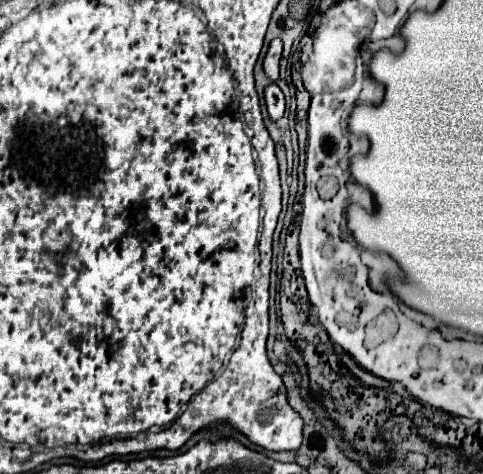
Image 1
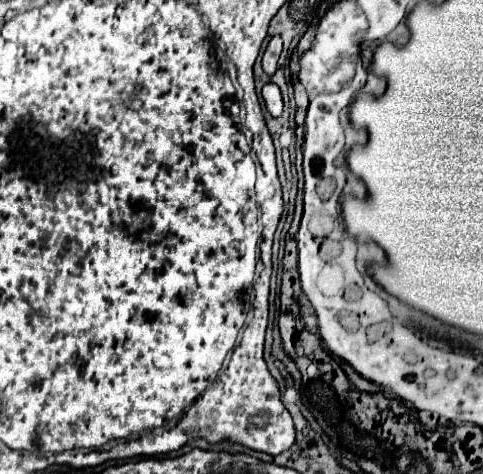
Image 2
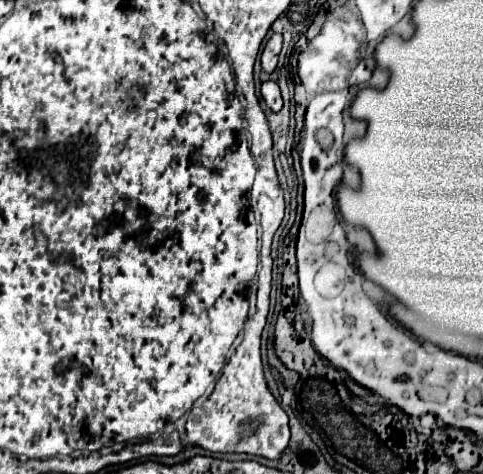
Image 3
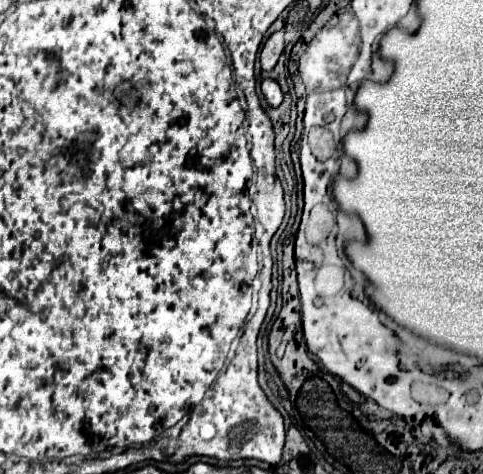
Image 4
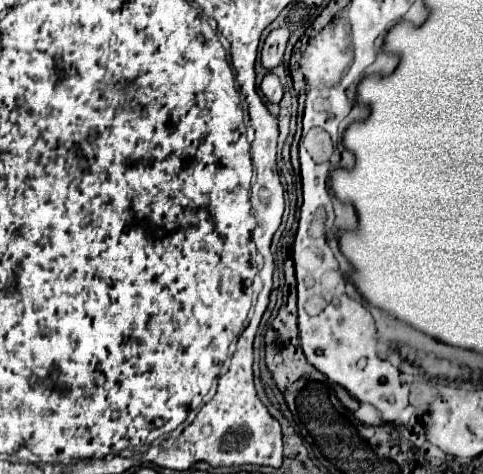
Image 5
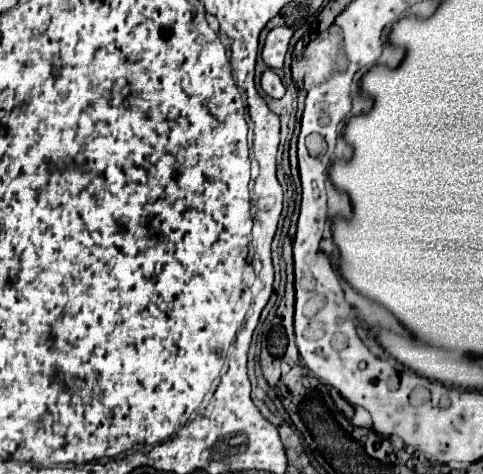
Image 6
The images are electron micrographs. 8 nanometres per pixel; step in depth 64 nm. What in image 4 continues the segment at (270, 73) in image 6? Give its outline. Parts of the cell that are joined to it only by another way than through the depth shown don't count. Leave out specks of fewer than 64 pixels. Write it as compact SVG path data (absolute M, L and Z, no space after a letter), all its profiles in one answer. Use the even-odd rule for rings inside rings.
M264 78L260 88L262 88L262 94L264 94L264 98L268 100L270 106L280 106L280 104L282 104L284 94L282 94L282 90L280 90L280 86L278 86L276 80L272 80L272 78Z

